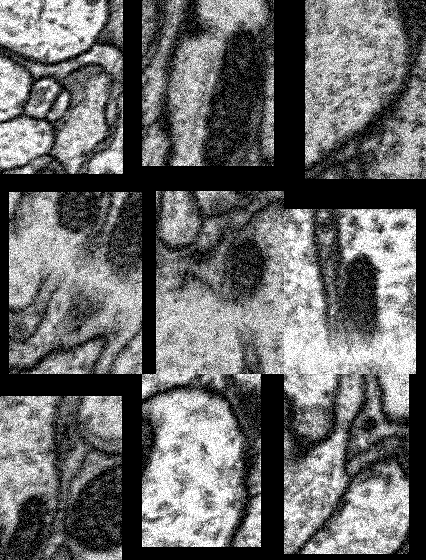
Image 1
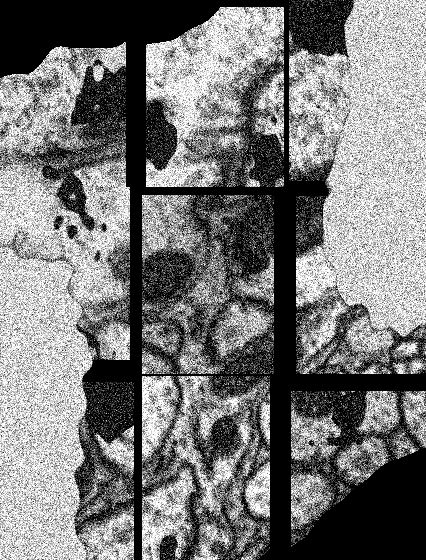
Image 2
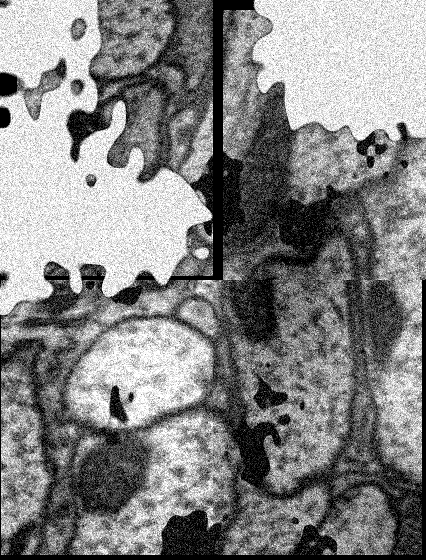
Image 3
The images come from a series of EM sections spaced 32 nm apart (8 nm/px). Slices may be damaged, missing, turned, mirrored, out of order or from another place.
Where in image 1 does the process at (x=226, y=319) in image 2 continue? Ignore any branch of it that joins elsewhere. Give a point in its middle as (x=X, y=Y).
(x=180, y=223)

